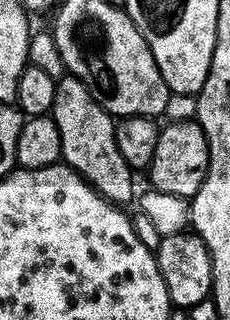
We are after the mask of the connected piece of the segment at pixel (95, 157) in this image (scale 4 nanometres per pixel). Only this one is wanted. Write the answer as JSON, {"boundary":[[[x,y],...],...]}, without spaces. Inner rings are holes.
{"boundary":[[[67,74],[64,77],[64,80],[60,79],[55,85],[55,97],[49,113],[61,134],[62,163],[66,164],[68,168],[72,168],[82,180],[87,181],[95,191],[100,192],[112,204],[127,206],[130,200],[132,203],[137,189],[135,190],[135,180],[131,177],[134,176],[132,168],[125,162],[125,158],[121,158],[121,150],[117,150],[117,138],[115,137],[116,121],[111,113],[106,112],[97,103],[93,98],[93,94],[89,94],[87,87],[76,76]]]}

